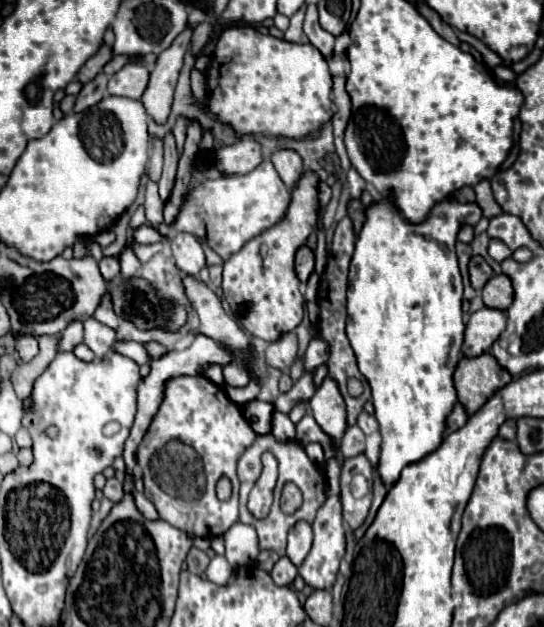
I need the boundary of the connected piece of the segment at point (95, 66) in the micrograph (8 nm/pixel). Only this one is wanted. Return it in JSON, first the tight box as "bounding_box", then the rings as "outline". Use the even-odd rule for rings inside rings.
{"bounding_box":[77,45,111,83],"outline":[[[103,45],[103,47],[99,49],[99,53],[97,53],[95,57],[91,57],[91,59],[81,67],[81,71],[79,71],[77,79],[79,79],[81,83],[91,81],[91,77],[95,77],[97,73],[101,73],[101,67],[103,67],[109,59],[111,59],[111,47]]]}

